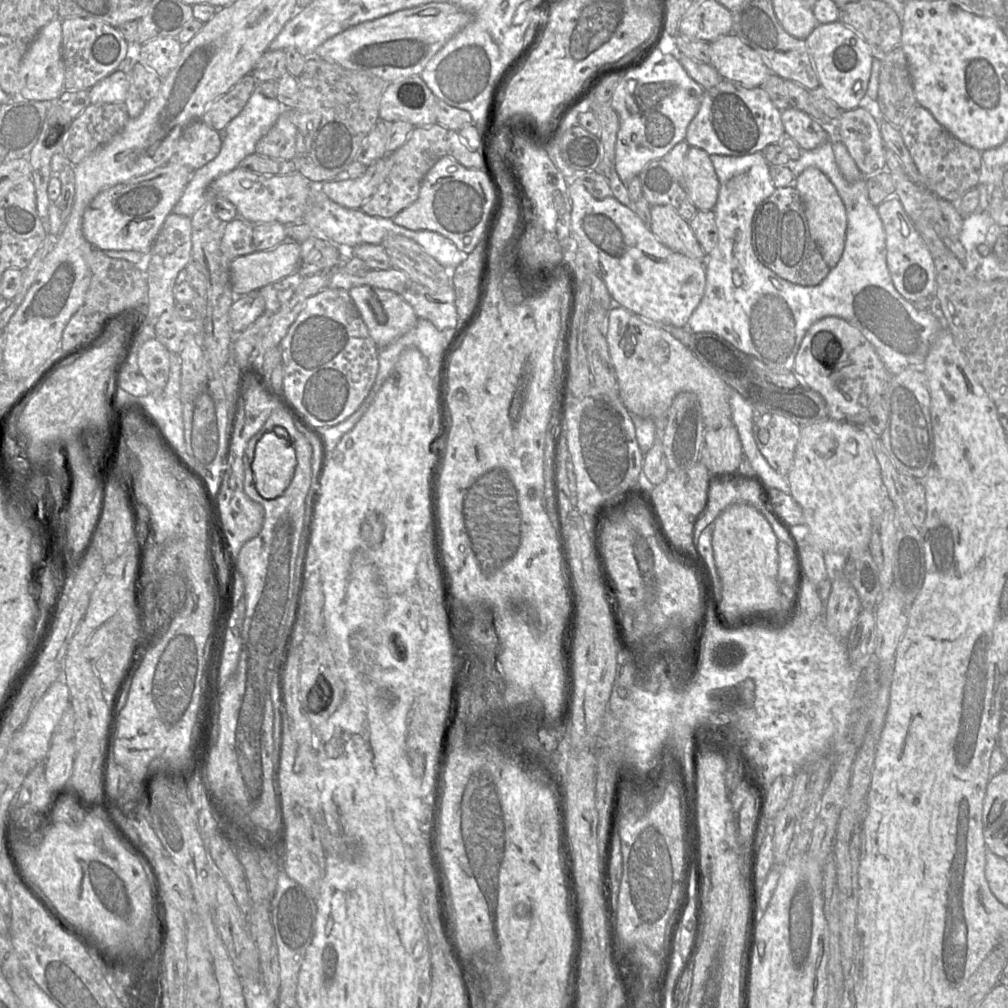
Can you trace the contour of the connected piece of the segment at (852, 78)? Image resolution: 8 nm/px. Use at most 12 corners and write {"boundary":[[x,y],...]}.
{"boundary":[[840,21],[805,39],[820,87],[859,107],[874,57]]}

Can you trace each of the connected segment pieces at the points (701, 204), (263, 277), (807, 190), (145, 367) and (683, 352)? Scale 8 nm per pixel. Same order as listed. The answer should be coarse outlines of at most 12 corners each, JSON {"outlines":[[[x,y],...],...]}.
{"outlines":[[[682,141],[662,159],[698,211],[720,184],[707,152]],[[301,245],[276,247],[230,262],[235,296],[297,271]],[[816,167],[795,177],[812,238],[830,268],[845,246],[844,203]],[[156,339],[140,347],[136,364],[149,394],[161,396],[170,352]],[[622,306],[606,341],[632,415],[664,420],[698,397],[706,428],[732,423],[735,389],[662,325]]]}

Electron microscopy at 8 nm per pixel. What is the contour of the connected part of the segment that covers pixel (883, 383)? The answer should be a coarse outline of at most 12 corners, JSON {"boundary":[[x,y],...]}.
{"boundary":[[810,326],[793,372],[828,418],[866,423],[892,376],[860,330]]}

